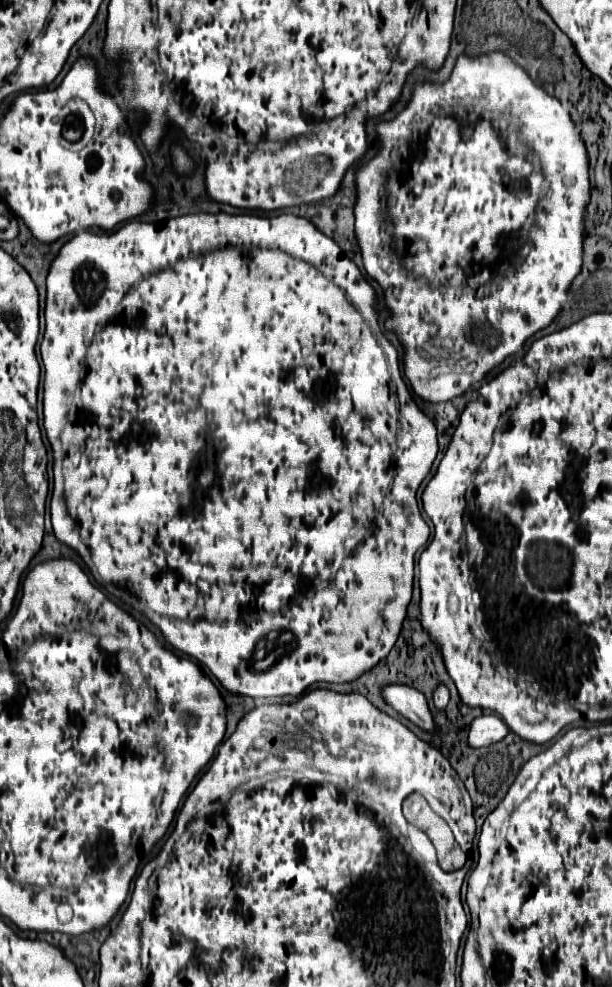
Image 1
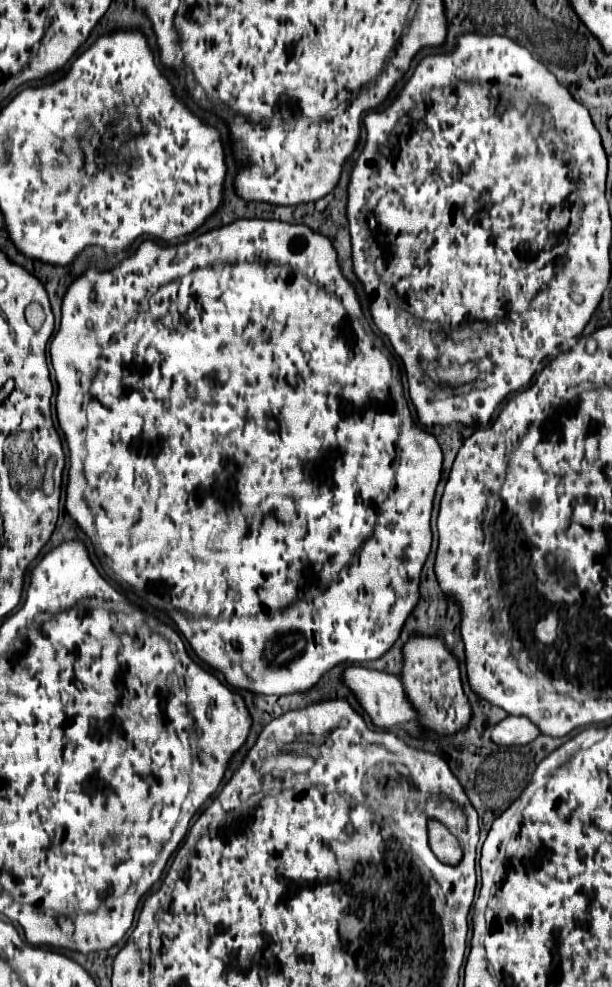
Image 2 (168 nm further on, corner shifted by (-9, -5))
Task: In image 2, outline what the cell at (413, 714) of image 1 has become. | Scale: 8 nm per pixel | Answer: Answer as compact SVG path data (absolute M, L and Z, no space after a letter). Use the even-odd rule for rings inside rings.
M350 665L344 673L342 673L342 683L352 691L352 695L356 697L356 701L360 703L360 707L368 713L370 721L378 727L378 729L390 729L398 723L406 723L414 719L414 707L410 705L410 701L406 699L406 693L402 689L402 683L396 675L390 673L382 673L382 671L374 671L374 669L366 669L366 667L356 667Z

